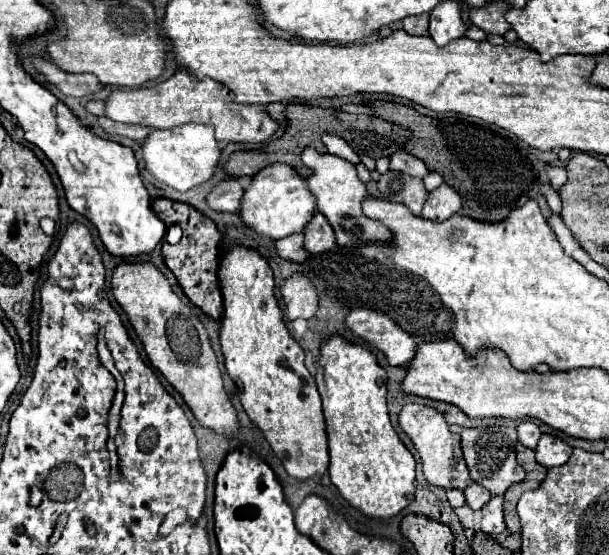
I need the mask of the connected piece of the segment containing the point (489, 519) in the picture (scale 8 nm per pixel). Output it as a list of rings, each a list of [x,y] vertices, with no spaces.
[[[492,496],[490,502],[482,508],[480,528],[486,534],[498,534],[498,532],[502,532],[506,528],[504,518],[502,518],[502,496]]]

